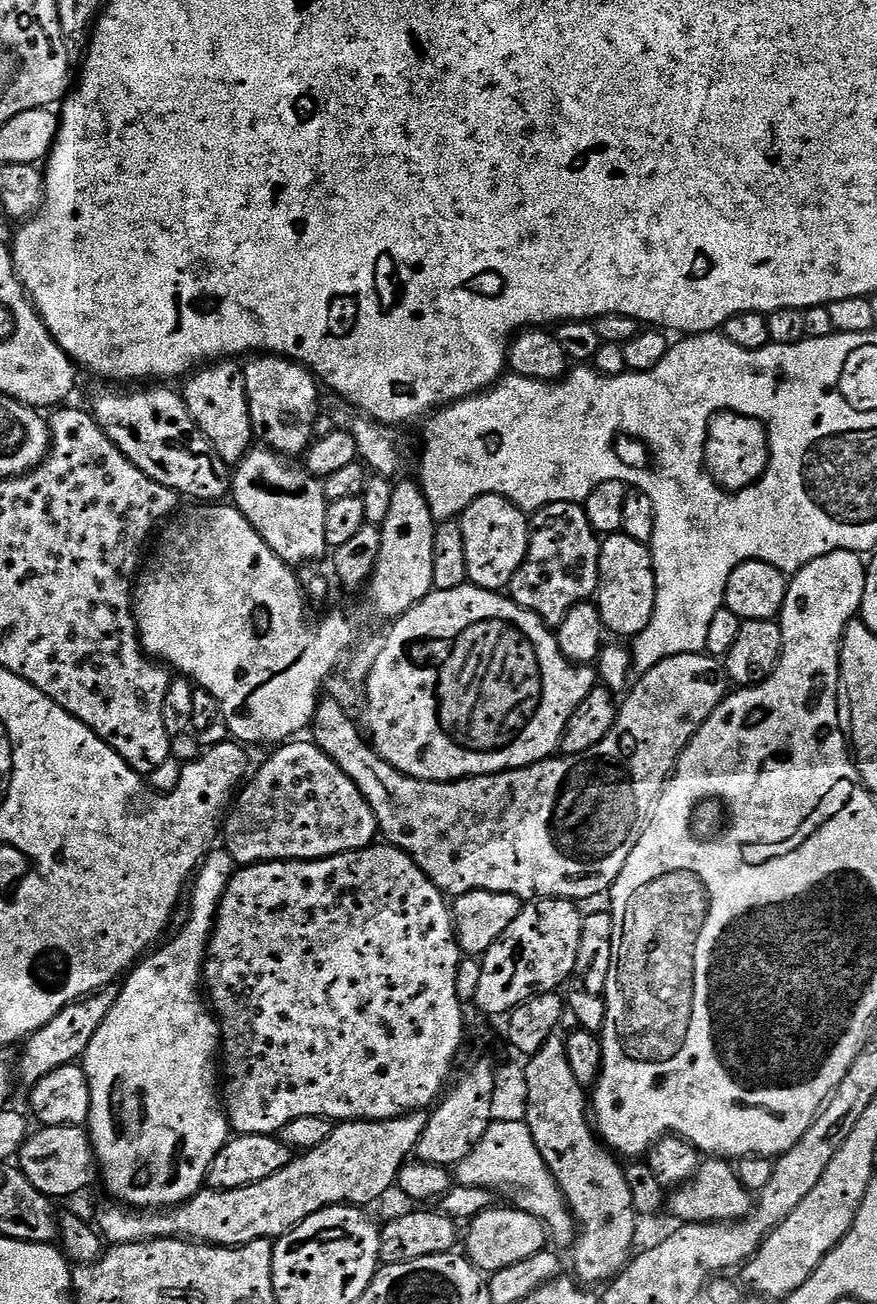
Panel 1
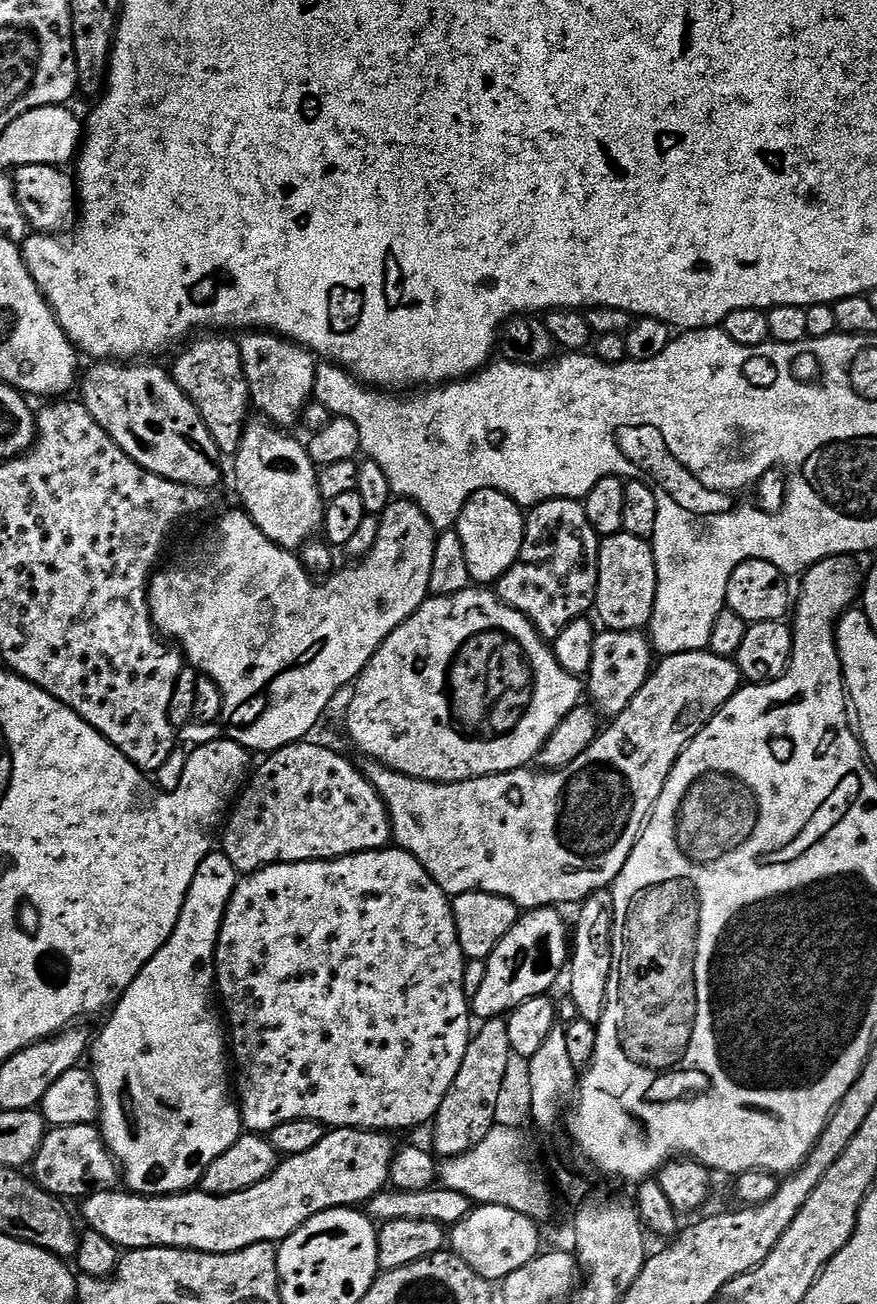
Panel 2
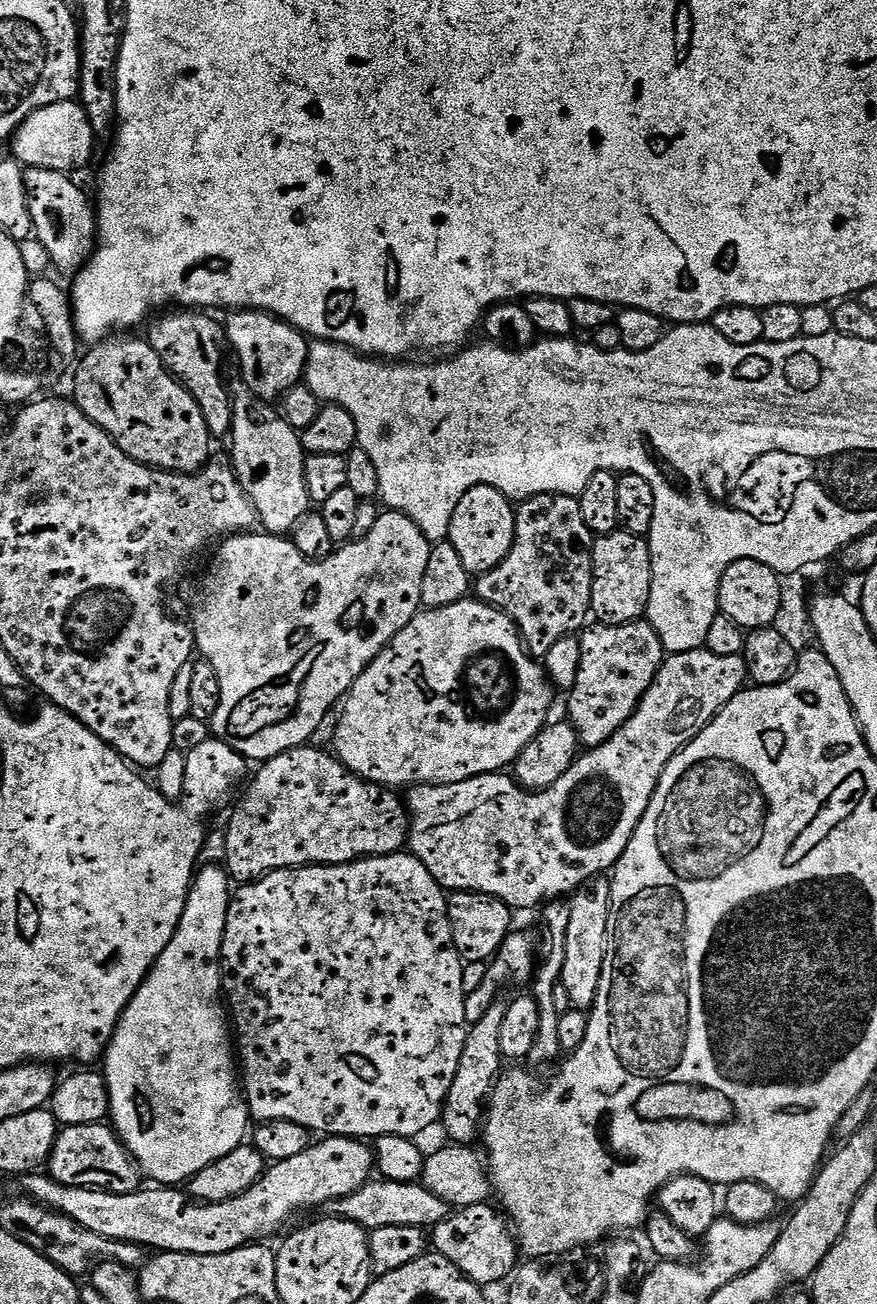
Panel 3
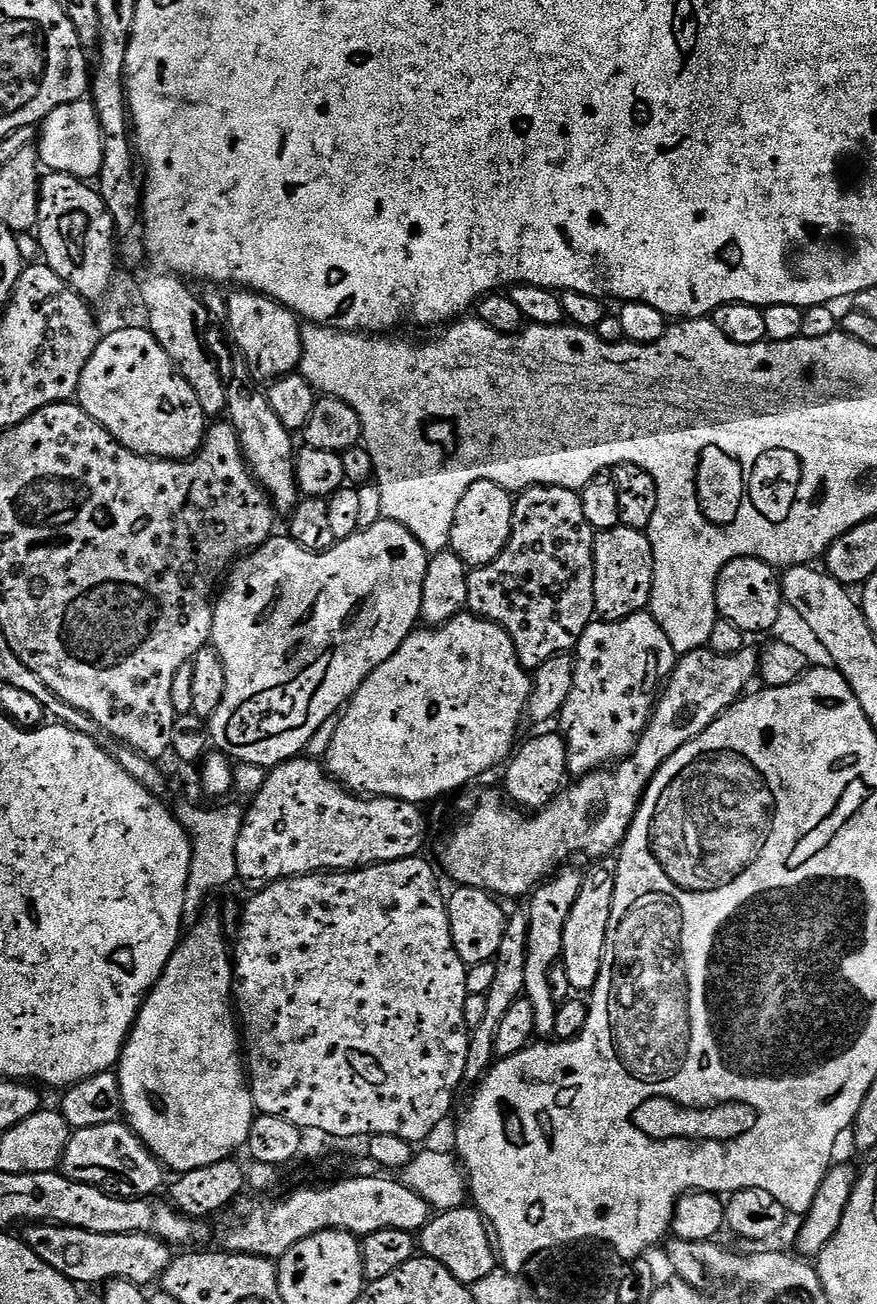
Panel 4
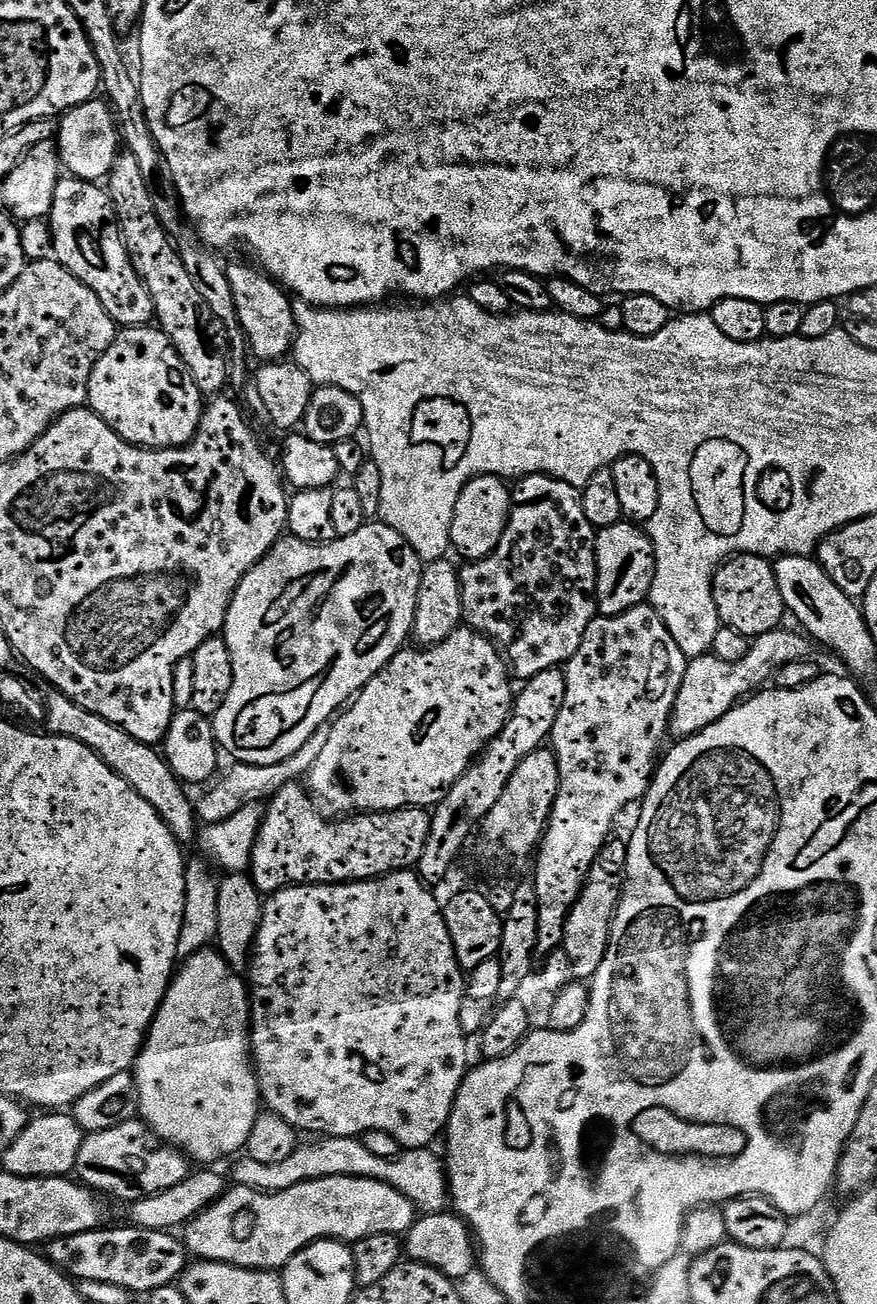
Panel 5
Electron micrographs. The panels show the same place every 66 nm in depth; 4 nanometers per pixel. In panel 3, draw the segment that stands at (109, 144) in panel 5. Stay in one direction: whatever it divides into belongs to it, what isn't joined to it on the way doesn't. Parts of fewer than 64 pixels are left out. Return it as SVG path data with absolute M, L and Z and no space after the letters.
M76 100L54 102L34 114L30 114L11 137L11 155L28 168L45 168L55 172L73 171L72 167L84 168L92 160L96 148L97 133L86 110Z

